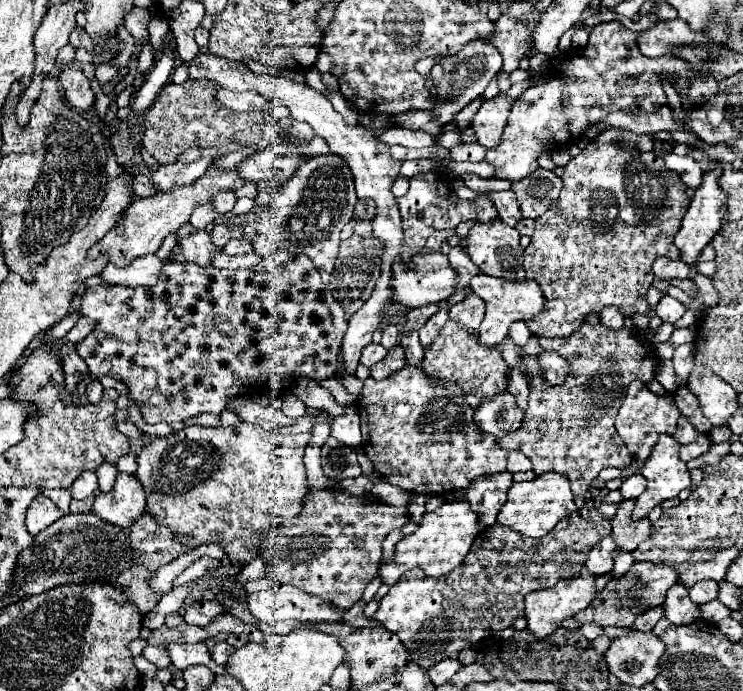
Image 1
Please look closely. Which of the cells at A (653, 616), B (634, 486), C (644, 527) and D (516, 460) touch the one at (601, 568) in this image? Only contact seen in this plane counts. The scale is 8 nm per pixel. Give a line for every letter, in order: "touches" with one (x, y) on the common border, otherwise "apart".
A: apart
B: apart
C: touches (614, 541)
D: apart

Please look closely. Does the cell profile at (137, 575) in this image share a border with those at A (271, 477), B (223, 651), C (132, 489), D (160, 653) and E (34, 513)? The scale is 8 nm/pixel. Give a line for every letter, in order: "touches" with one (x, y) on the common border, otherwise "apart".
A: touches (169, 528)
B: apart
C: touches (115, 525)
D: apart
E: touches (49, 525)

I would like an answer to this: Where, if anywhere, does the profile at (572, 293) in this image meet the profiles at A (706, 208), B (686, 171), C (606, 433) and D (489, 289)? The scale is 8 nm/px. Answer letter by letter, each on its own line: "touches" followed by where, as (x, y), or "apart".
A: touches (676, 234)
B: touches (678, 175)
C: touches (577, 329)
D: touches (542, 295)

